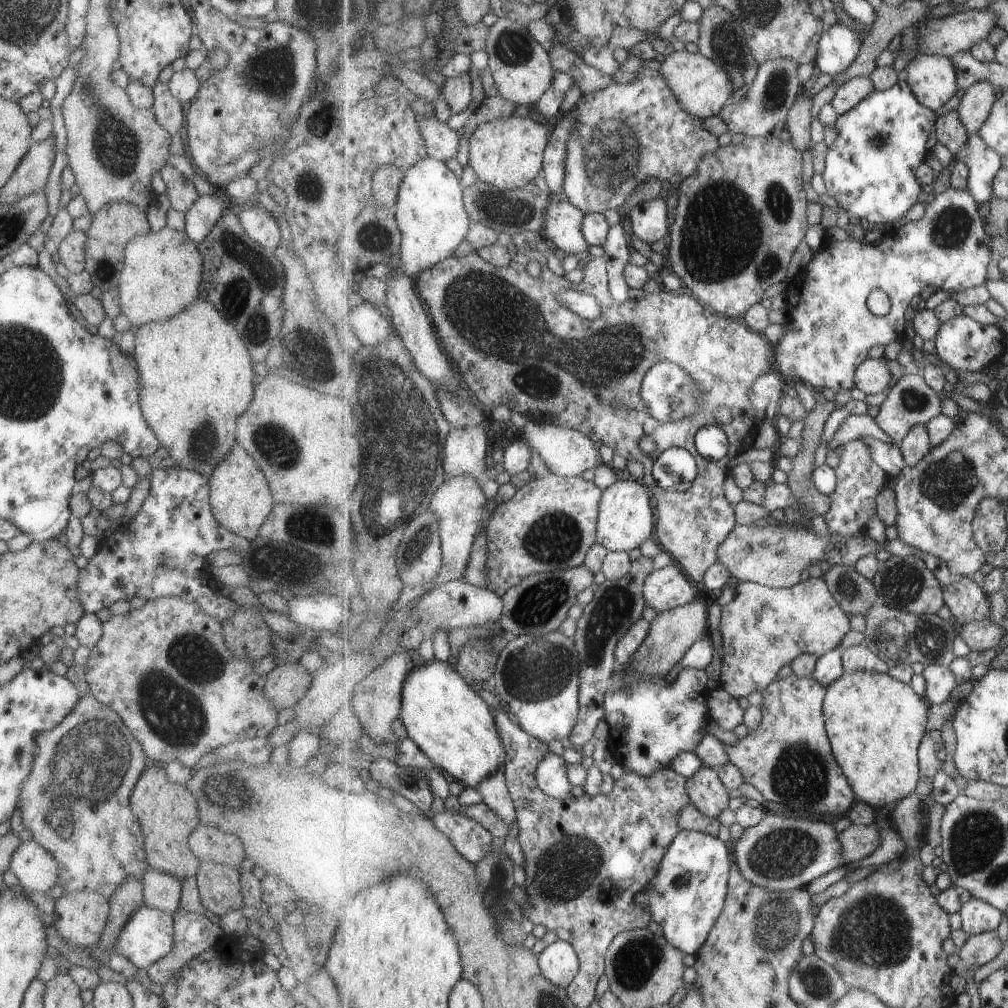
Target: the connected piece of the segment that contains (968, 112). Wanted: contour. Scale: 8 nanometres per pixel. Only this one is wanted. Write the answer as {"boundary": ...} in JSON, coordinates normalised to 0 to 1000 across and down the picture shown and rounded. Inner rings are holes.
{"boundary":[[[981,79],[967,80],[957,89],[957,95],[951,103],[953,119],[962,133],[970,131],[979,121],[987,103],[989,87]]]}

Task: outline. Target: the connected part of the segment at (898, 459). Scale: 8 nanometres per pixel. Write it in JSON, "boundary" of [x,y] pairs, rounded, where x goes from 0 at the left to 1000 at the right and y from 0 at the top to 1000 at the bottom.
{"boundary":[[[856,433],[856,437],[862,440],[867,457],[878,466],[885,477],[889,476],[900,460],[893,439],[876,438],[868,433]]]}

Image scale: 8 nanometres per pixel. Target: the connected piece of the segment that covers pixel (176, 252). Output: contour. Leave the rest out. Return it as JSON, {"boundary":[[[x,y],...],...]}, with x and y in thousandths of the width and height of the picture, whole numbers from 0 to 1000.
{"boundary":[[[166,224],[158,230],[146,230],[130,236],[123,244],[122,266],[118,272],[119,307],[132,323],[162,319],[195,298],[199,278],[199,253],[194,242],[183,230]]]}

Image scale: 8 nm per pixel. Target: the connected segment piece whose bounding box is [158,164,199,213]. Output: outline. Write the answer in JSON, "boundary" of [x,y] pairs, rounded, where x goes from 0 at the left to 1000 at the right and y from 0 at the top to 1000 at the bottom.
{"boundary":[[[168,163],[161,165],[157,172],[164,183],[164,192],[168,196],[169,205],[176,210],[186,210],[186,206],[197,194],[191,186],[191,182],[183,177],[176,167]]]}

